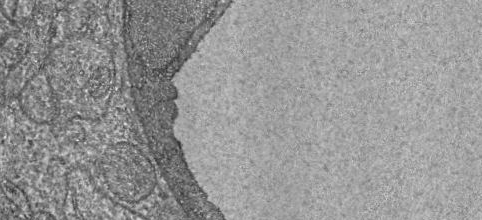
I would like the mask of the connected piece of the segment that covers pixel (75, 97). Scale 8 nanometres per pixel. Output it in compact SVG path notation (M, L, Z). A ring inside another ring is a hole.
M79 34L79 35L67 35L65 40L57 47L51 48L42 66L42 70L46 73L53 97L56 105L56 121L58 123L66 123L75 117L84 119L96 120L101 118L107 109L108 100L111 96L113 85L114 85L114 63L112 60L111 51L95 41L90 34Z

